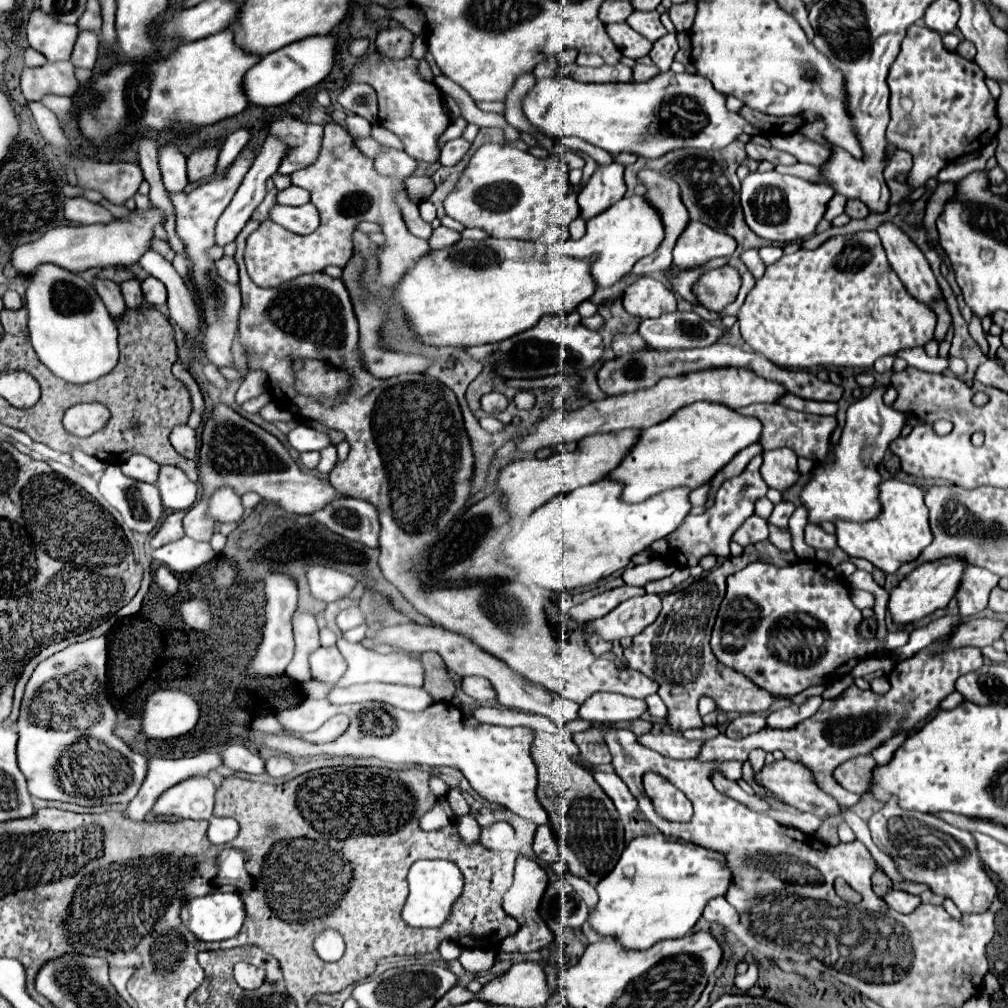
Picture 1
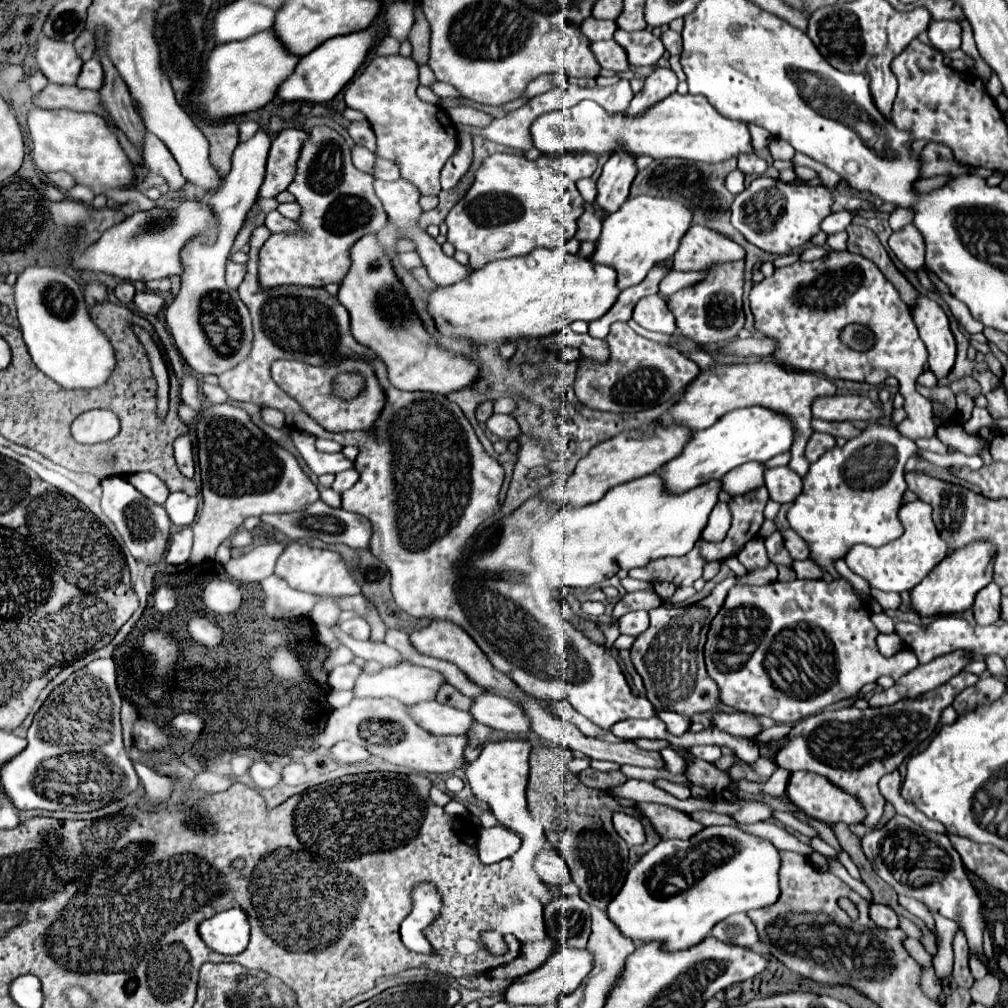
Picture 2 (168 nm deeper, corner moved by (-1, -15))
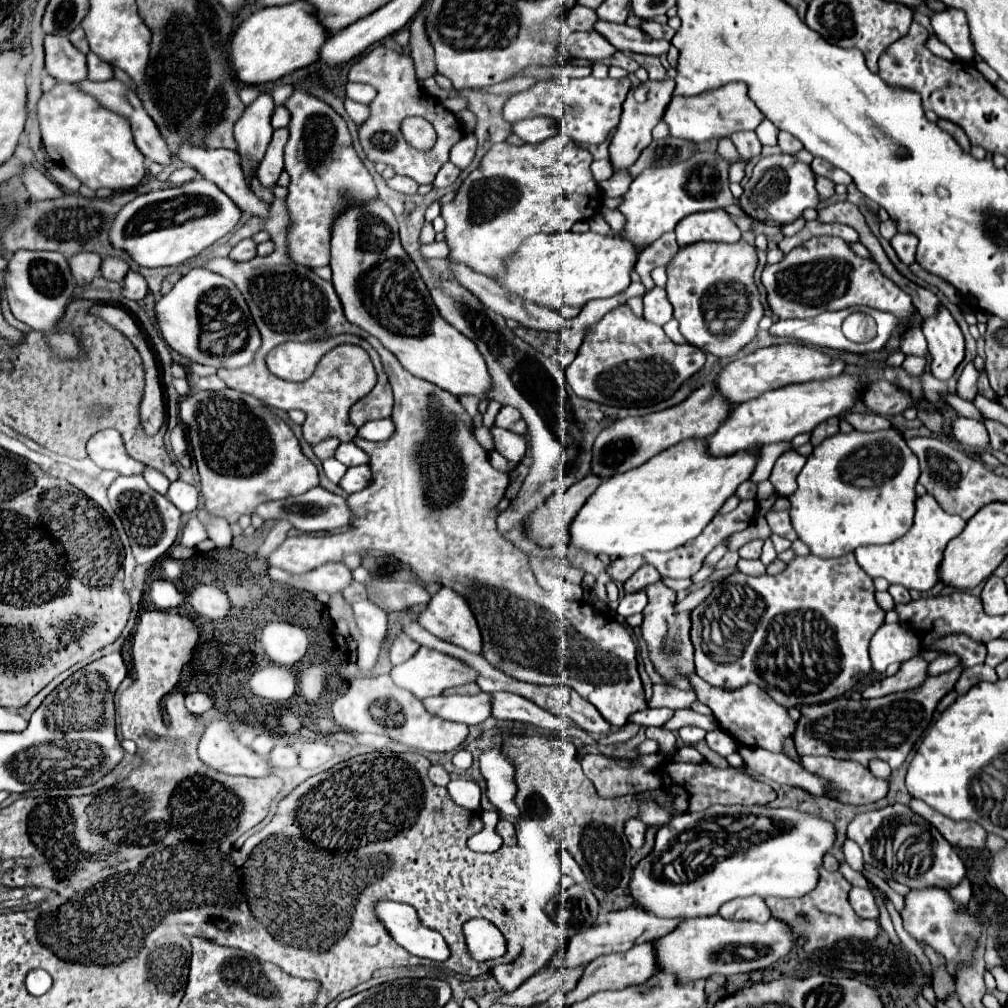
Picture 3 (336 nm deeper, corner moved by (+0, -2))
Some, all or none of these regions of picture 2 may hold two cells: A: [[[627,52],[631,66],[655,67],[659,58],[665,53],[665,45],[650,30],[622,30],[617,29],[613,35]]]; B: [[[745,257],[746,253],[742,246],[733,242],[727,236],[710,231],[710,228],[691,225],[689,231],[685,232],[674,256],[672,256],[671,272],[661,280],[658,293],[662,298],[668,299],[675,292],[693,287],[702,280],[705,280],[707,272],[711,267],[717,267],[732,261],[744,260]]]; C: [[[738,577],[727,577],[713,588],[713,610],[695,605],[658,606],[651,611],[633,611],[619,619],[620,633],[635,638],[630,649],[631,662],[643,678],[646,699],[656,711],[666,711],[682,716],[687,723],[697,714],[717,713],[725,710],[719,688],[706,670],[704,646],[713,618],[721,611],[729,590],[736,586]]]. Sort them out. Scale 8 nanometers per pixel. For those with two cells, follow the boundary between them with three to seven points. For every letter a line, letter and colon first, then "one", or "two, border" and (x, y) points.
A: one
B: two, border (671, 269), (682, 271), (704, 270), (706, 272)
C: two, border (649, 611), (649, 625), (635, 639)

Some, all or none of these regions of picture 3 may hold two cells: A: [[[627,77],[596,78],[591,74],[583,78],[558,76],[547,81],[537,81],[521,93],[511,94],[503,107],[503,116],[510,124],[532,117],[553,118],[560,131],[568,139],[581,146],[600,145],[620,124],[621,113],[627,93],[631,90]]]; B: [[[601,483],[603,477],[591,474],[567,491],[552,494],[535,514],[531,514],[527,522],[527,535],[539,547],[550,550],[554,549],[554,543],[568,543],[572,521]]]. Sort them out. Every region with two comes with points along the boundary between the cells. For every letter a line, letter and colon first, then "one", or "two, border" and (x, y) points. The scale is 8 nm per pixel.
A: one
B: one

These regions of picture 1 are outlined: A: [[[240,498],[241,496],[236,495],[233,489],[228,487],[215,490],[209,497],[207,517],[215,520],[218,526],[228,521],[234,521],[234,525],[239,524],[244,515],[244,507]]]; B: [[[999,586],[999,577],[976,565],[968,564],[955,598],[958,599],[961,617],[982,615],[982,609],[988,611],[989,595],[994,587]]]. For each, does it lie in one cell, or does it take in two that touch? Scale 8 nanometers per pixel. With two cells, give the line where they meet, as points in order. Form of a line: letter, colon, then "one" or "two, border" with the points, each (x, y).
A: one
B: one

